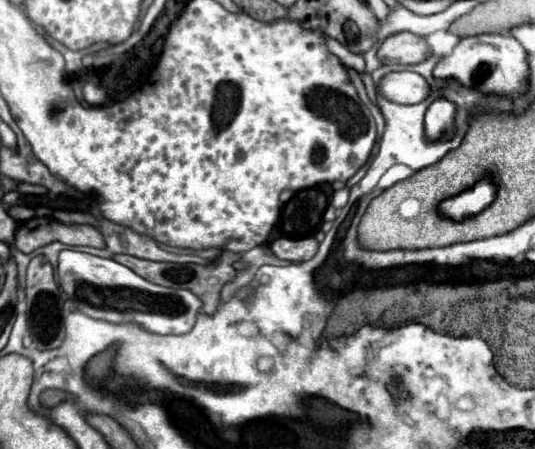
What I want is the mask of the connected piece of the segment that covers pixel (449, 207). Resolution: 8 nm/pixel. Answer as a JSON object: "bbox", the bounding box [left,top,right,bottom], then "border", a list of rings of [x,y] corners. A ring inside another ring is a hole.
{"bbox":[441,178,497,220],"border":[[[483,178],[473,188],[465,190],[453,198],[443,200],[441,212],[447,218],[463,220],[463,218],[479,214],[483,208],[487,208],[495,200],[495,192],[497,192],[495,184],[489,178]]]}

